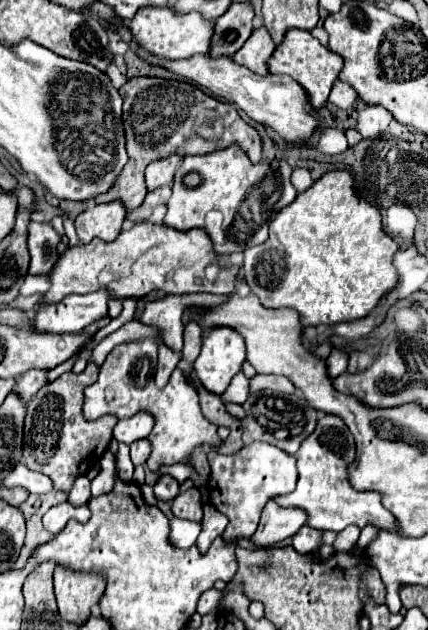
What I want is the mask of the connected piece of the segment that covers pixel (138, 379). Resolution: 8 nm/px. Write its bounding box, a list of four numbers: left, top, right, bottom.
[83,338,223,472]

